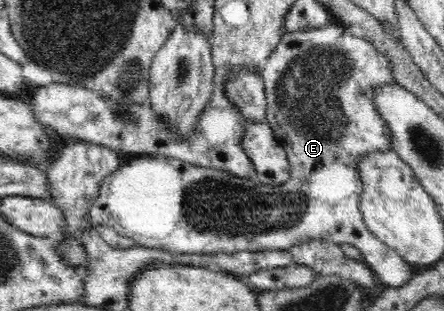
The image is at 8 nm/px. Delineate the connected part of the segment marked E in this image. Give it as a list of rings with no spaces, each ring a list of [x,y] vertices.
[[[333,22],[322,28],[286,33],[260,74],[267,100],[265,120],[273,128],[289,160],[290,176],[284,184],[266,186],[223,170],[197,167],[174,158],[131,156],[103,180],[100,194],[88,210],[90,226],[110,227],[140,245],[167,248],[180,255],[288,250],[310,239],[351,244],[360,249],[364,262],[381,284],[389,288],[408,284],[415,275],[412,265],[369,231],[359,207],[364,185],[356,171],[358,156],[392,150],[389,128],[373,103],[374,88],[396,84],[389,60],[369,41],[360,35],[348,34],[346,28]]]

